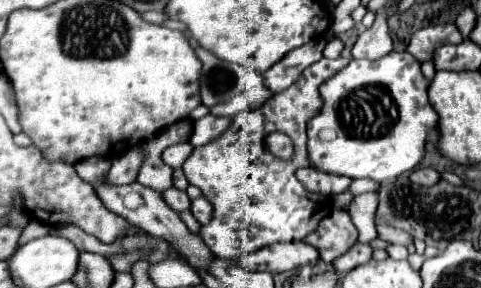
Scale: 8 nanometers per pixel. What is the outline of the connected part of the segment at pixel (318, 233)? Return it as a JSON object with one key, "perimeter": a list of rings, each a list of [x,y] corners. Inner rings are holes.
{"perimeter":[[[334,211],[326,219],[322,219],[320,227],[314,233],[310,233],[304,241],[318,251],[324,263],[332,263],[356,239],[358,239],[358,231],[350,215],[346,211]]]}

